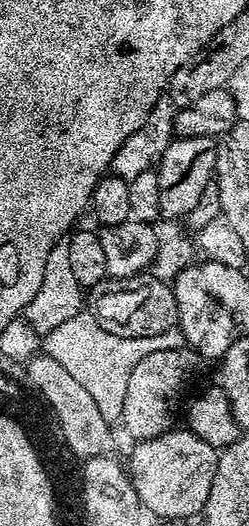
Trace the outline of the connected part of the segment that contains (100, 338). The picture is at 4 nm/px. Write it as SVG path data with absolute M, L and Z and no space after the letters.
M79 316L72 320L64 320L60 328L56 328L51 334L45 335L45 357L56 360L88 396L96 404L100 416L108 424L114 424L122 417L122 401L128 388L128 376L132 376L132 368L144 360L152 352L161 350L181 350L184 339L181 333L171 332L160 336L148 336L147 338L125 338L108 332L90 316Z

